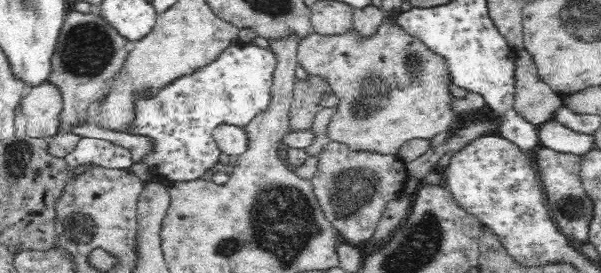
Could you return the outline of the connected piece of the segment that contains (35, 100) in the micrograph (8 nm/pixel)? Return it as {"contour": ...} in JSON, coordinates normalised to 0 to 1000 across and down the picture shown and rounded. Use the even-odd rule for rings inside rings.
{"contour":[[[68,300],[53,315],[33,385],[47,498],[80,509],[95,495],[106,388],[103,333],[95,308]]]}

